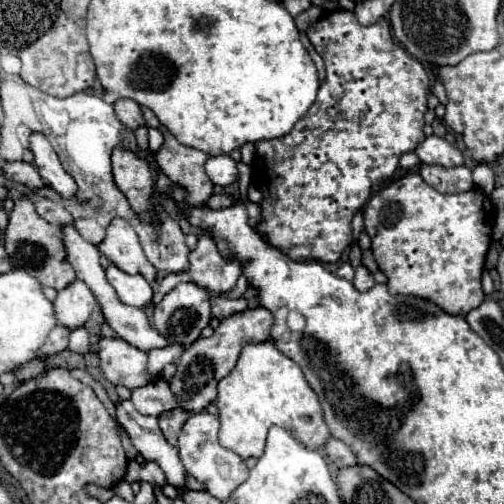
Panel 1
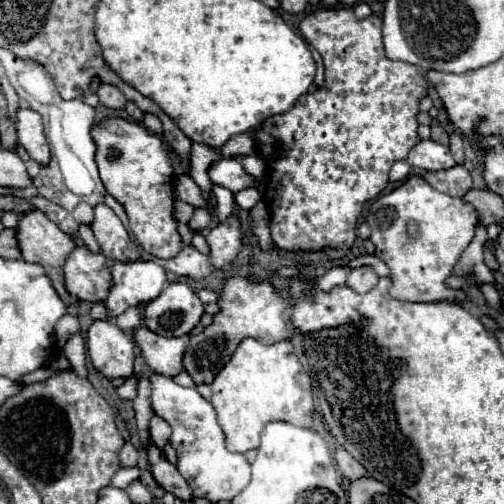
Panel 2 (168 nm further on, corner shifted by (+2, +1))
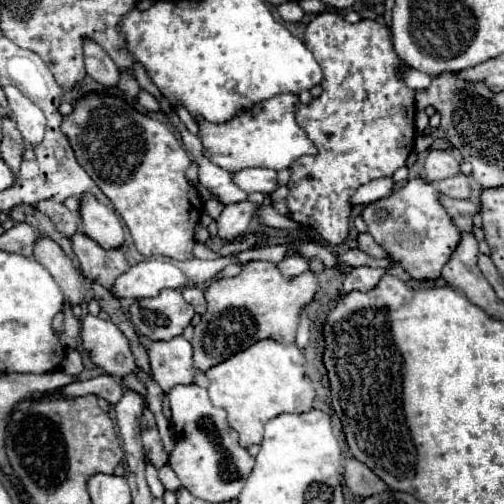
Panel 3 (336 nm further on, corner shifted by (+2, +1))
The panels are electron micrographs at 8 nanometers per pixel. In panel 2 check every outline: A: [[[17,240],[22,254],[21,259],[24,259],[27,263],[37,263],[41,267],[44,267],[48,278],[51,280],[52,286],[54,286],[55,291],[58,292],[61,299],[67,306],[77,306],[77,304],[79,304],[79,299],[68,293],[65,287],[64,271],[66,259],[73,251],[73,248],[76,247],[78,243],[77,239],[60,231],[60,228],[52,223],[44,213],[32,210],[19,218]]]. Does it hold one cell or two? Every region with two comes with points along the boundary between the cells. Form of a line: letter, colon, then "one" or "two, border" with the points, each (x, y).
A: one

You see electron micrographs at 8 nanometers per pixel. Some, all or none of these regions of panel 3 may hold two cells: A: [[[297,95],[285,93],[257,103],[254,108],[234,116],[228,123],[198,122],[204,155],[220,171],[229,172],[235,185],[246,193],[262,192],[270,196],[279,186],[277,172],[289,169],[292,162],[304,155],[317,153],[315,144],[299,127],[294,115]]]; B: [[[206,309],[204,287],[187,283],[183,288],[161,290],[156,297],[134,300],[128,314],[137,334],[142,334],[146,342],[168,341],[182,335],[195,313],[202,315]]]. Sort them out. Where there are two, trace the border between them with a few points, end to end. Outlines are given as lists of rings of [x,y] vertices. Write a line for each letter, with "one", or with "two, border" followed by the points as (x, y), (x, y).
A: two, border (276, 172), (271, 168), (248, 166), (234, 170), (231, 174)
B: two, border (181, 288), (181, 295), (195, 312)

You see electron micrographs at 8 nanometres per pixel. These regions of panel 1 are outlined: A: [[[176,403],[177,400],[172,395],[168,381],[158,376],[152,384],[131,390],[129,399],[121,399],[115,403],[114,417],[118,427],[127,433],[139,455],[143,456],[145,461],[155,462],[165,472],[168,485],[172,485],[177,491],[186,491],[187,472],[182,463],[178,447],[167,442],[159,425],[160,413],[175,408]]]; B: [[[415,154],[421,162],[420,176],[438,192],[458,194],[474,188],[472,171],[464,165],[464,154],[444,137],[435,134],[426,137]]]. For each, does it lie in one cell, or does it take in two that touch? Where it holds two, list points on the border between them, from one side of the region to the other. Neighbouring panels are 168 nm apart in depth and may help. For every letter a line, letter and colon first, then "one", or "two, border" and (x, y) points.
A: two, border (129, 399), (141, 413), (158, 417)
B: two, border (421, 163), (434, 163), (445, 166), (463, 165)

